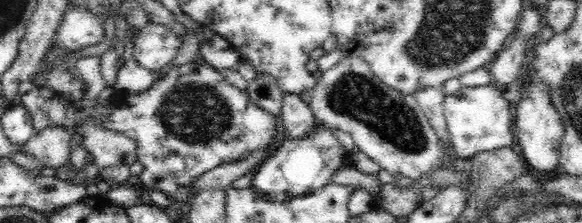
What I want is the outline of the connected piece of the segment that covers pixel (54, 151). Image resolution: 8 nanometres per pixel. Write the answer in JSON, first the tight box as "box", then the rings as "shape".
{"box":[23,124,73,169],"shape":[[[50,124],[24,144],[23,154],[39,160],[46,168],[60,169],[70,161],[73,138],[71,130]]]}

